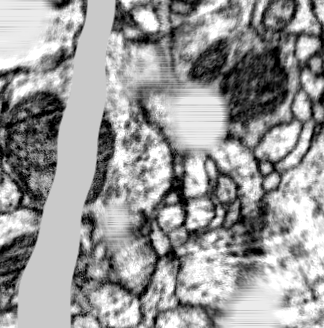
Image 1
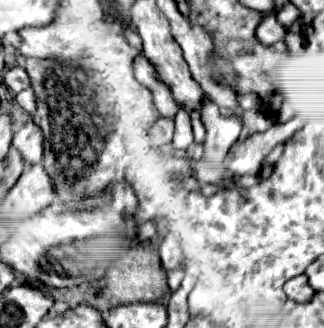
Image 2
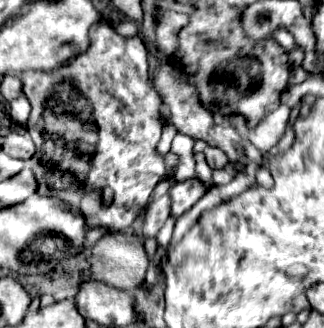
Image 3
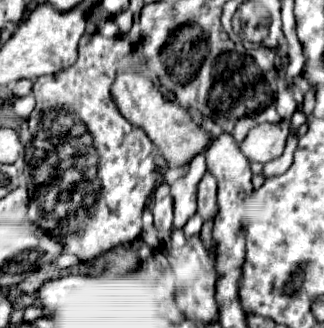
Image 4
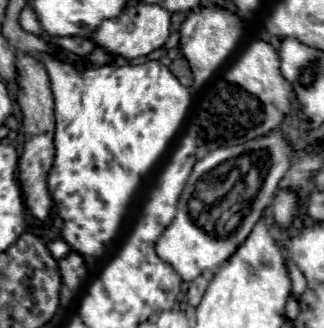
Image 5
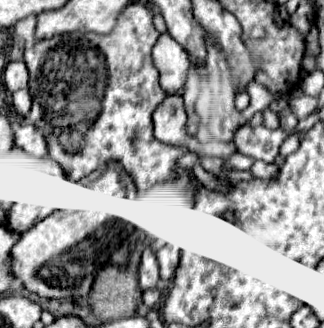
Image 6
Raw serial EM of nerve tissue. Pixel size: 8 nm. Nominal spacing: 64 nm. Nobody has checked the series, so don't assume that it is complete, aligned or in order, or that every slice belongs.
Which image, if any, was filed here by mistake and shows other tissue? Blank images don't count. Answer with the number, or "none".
5

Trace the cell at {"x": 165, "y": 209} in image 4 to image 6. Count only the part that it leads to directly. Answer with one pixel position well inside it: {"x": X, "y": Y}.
{"x": 149, "y": 269}

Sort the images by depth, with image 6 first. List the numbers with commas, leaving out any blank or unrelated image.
6, 2, 3, 1, 4

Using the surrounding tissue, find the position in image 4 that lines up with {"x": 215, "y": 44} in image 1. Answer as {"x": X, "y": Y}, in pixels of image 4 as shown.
{"x": 190, "y": 32}

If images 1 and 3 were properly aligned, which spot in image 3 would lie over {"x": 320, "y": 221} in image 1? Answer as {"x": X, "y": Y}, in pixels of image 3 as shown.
{"x": 311, "y": 229}

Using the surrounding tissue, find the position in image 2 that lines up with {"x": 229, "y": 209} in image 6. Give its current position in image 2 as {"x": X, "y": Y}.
{"x": 215, "y": 223}

